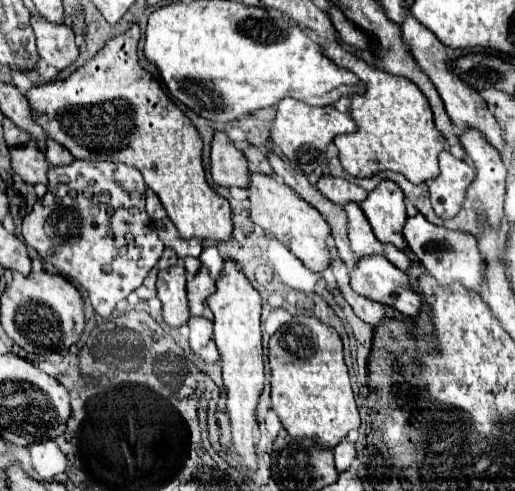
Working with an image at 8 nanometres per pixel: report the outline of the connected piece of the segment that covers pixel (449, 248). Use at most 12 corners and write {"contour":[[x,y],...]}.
{"contour":[[407,218],[409,248],[445,286],[479,292],[485,262],[473,236]]}

